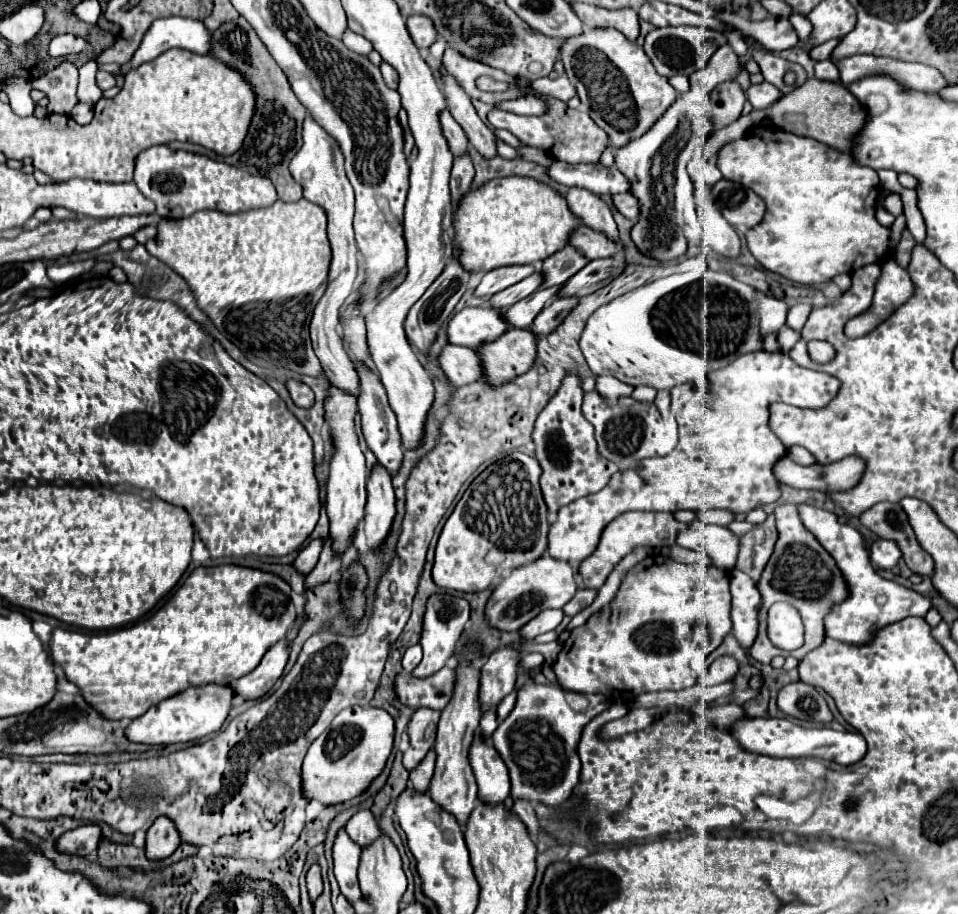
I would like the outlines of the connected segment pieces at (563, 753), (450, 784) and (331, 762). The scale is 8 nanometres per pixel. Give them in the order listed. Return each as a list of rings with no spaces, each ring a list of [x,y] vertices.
[[[552,683],[524,685],[518,691],[514,711],[492,733],[492,745],[506,763],[512,781],[512,799],[526,799],[546,807],[562,805],[580,781],[580,759],[576,743],[588,721],[602,713],[610,703],[604,695],[588,695],[588,709],[574,713],[564,699],[566,691]]]
[[[478,645],[458,647],[456,671],[460,671],[460,683],[456,683],[456,695],[452,697],[452,703],[448,703],[448,707],[442,711],[442,717],[438,723],[438,737],[436,737],[436,747],[434,747],[436,749],[436,769],[430,779],[430,789],[428,789],[428,795],[432,797],[432,801],[440,805],[440,809],[444,809],[446,813],[454,815],[462,831],[466,829],[470,813],[474,811],[476,799],[478,799],[476,779],[474,779],[474,773],[468,761],[470,745],[474,741],[474,735],[478,731],[478,723],[482,717],[480,703],[478,703],[480,673],[472,669],[472,661],[478,657],[480,657]]]
[[[348,707],[336,719],[332,725],[310,745],[304,763],[302,763],[302,797],[306,801],[320,801],[324,807],[346,803],[358,795],[362,795],[370,783],[382,773],[390,751],[394,743],[394,719],[384,711],[376,707]]]

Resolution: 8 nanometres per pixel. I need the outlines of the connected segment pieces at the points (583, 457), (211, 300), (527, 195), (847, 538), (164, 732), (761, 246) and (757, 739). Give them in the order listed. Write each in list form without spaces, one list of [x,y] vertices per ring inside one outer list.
[[[570,375],[568,379],[564,379],[558,395],[538,415],[536,427],[532,433],[536,443],[536,459],[542,467],[540,487],[550,513],[558,513],[560,507],[576,501],[578,497],[586,497],[590,493],[600,491],[602,487],[608,485],[610,477],[618,471],[614,463],[606,461],[598,453],[594,427],[584,419],[580,405],[582,405],[580,379]]]
[[[300,199],[294,203],[276,201],[264,209],[242,213],[196,211],[184,219],[162,219],[158,235],[146,243],[150,255],[168,263],[192,287],[198,307],[210,317],[216,329],[230,339],[240,351],[250,353],[258,365],[282,367],[290,373],[318,377],[322,367],[310,341],[310,319],[316,303],[326,291],[330,269],[330,241],[326,235],[326,211]]]
[[[502,177],[472,189],[472,195],[460,203],[460,211],[456,211],[452,225],[456,235],[454,243],[460,239],[460,247],[464,247],[464,267],[468,267],[468,271],[490,271],[492,267],[510,265],[508,261],[524,261],[528,265],[542,263],[546,257],[568,245],[570,235],[580,225],[580,219],[568,209],[566,197],[550,185],[532,177]]]
[[[802,509],[800,515],[804,519],[806,529],[836,559],[836,565],[840,567],[842,577],[848,585],[848,597],[842,603],[838,603],[836,607],[832,607],[832,611],[824,617],[824,629],[830,639],[846,641],[852,645],[862,645],[868,639],[872,639],[872,635],[880,627],[886,627],[888,623],[900,621],[910,615],[924,617],[928,613],[928,609],[932,607],[930,597],[924,597],[896,581],[888,581],[888,579],[876,575],[876,571],[870,563],[866,545],[864,545],[864,537],[854,527],[842,525],[838,521],[836,513],[824,511],[824,509]]]
[[[220,685],[192,687],[180,695],[160,701],[156,707],[148,709],[142,717],[136,717],[124,729],[124,735],[128,741],[144,745],[170,745],[170,743],[196,741],[214,731],[220,731],[222,723],[228,717],[228,711],[232,709],[232,699],[234,699],[232,687],[220,687]]]
[[[762,123],[762,125],[758,125],[758,127],[752,127],[744,137],[726,143],[726,145],[720,149],[720,153],[718,153],[718,169],[722,171],[724,179],[736,181],[736,183],[742,183],[742,185],[750,187],[756,195],[760,195],[760,197],[766,201],[768,211],[766,211],[762,223],[746,231],[748,249],[750,249],[750,253],[756,257],[756,261],[758,261],[764,269],[768,269],[768,271],[772,271],[772,273],[778,273],[778,275],[782,275],[782,277],[786,277],[786,279],[790,279],[790,281],[794,281],[794,283],[800,283],[800,285],[820,285],[820,283],[830,281],[834,275],[852,273],[852,271],[856,271],[856,267],[862,267],[862,265],[868,265],[868,263],[878,263],[878,261],[882,261],[882,259],[886,257],[886,253],[892,257],[892,253],[888,251],[888,233],[890,233],[890,229],[888,229],[888,227],[882,227],[882,225],[878,223],[878,219],[876,219],[876,201],[878,201],[878,197],[880,197],[880,195],[878,195],[878,183],[880,183],[880,181],[878,181],[878,175],[876,175],[874,169],[860,165],[852,155],[834,151],[834,149],[830,149],[828,145],[818,143],[818,141],[814,141],[814,139],[810,139],[810,137],[800,137],[800,135],[782,131],[782,129],[776,127],[776,125]]]
[[[744,717],[732,725],[730,733],[742,749],[770,757],[822,757],[826,761],[834,761],[840,765],[854,765],[866,755],[866,741],[860,733],[834,729],[804,729],[790,723],[788,719]]]

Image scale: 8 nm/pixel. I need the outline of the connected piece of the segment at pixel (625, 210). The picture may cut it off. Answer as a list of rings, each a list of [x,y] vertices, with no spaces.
[[[632,193],[614,195],[614,205],[618,207],[618,211],[620,211],[624,217],[628,217],[628,219],[632,219],[632,221],[636,221],[636,219],[640,217],[640,201],[638,201],[638,197],[634,197]]]

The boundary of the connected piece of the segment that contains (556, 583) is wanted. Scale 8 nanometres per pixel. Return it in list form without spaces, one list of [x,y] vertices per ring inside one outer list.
[[[544,555],[538,561],[532,561],[524,567],[514,569],[508,577],[502,577],[486,603],[484,615],[486,615],[486,621],[490,627],[496,627],[496,629],[508,631],[508,633],[518,631],[540,611],[562,609],[572,599],[576,589],[578,589],[576,569],[570,563]]]

